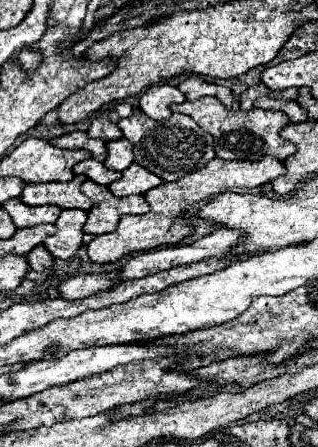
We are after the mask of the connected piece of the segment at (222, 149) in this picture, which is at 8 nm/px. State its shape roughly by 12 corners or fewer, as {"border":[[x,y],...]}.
{"border":[[214,96],[182,102],[222,160],[284,162],[284,112],[226,110]]}

